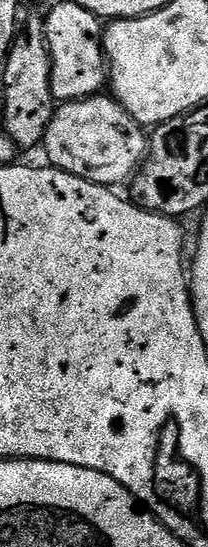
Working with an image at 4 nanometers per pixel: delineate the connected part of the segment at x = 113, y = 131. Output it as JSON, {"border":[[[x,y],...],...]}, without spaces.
{"border":[[[110,95],[85,97],[82,101],[64,101],[55,108],[52,123],[48,123],[46,134],[41,143],[46,149],[46,157],[53,168],[64,171],[68,175],[76,175],[85,181],[107,187],[125,186],[138,172],[148,152],[148,133],[138,124],[132,115]]]}

